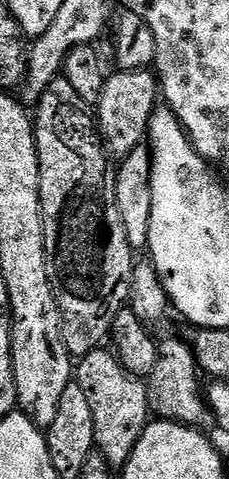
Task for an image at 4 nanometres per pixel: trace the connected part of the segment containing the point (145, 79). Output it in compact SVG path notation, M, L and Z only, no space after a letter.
M152 69L117 70L105 78L101 99L95 105L95 117L101 141L114 159L126 158L136 146L146 141L149 120L158 104L159 79Z

